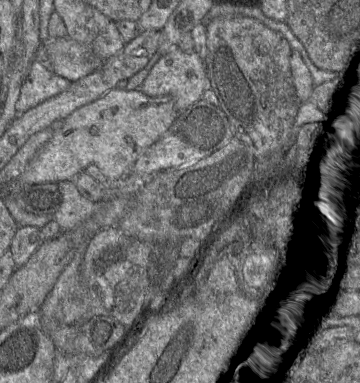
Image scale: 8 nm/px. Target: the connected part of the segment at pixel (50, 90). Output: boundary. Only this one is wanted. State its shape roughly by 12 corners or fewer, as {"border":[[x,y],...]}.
{"border":[[33,61],[17,115],[63,93],[67,79]]}

